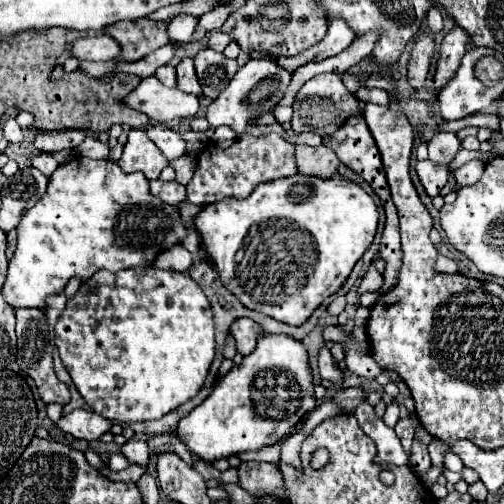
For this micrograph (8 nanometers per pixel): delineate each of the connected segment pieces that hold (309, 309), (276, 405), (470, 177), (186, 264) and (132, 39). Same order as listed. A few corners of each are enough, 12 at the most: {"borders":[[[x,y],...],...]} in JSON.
{"borders":[[[295,174],[193,226],[245,308],[301,326],[343,286],[377,206]],[[305,346],[257,348],[179,420],[205,462],[275,444],[313,408]],[[471,160],[455,172],[457,186],[477,184],[485,170],[481,160]],[[181,244],[153,260],[155,268],[187,272],[193,256]],[[169,20],[115,22],[103,34],[121,46],[117,62],[135,62],[171,42]]]}

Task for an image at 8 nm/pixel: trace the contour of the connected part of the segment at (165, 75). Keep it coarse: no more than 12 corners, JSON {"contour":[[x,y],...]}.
{"contour":[[171,64],[153,74],[165,86],[175,86],[175,68]]}

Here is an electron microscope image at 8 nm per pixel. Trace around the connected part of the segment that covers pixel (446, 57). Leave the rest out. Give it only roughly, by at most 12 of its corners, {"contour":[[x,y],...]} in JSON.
{"contour":[[459,26],[445,34],[439,48],[435,92],[455,76],[469,34]]}

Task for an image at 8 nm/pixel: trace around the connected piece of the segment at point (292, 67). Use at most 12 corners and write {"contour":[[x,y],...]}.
{"contour":[[333,18],[327,36],[277,66],[293,74],[299,66],[337,56],[355,40],[343,18]]}

